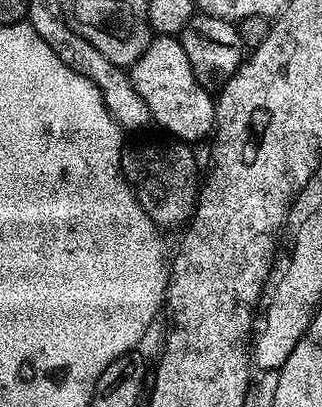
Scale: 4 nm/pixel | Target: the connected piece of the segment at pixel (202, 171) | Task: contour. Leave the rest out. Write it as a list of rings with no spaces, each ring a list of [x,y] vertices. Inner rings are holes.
[[[159,128],[133,130],[129,138],[123,142],[120,166],[123,168],[125,177],[136,182],[137,198],[143,210],[150,216],[152,222],[163,233],[168,232],[173,237],[173,243],[179,246],[183,240],[186,240],[187,234],[192,234],[189,224],[200,218],[202,195],[208,191],[208,181],[217,167],[214,147],[211,144],[174,143],[173,139],[168,137],[167,131]]]

